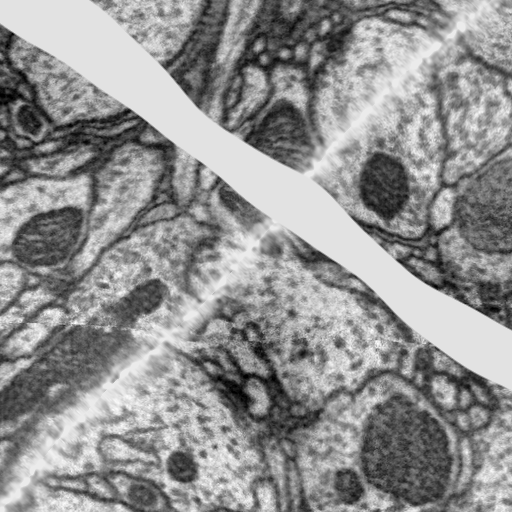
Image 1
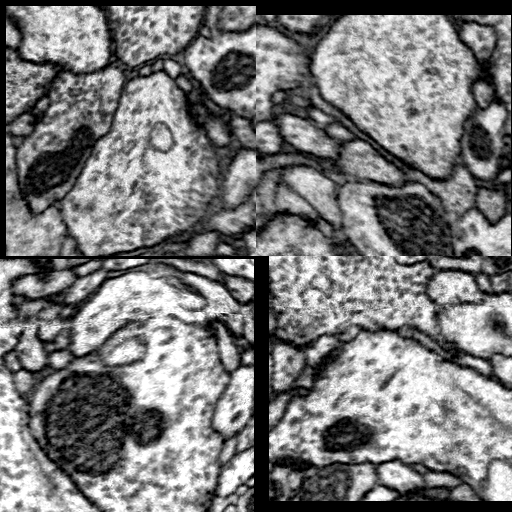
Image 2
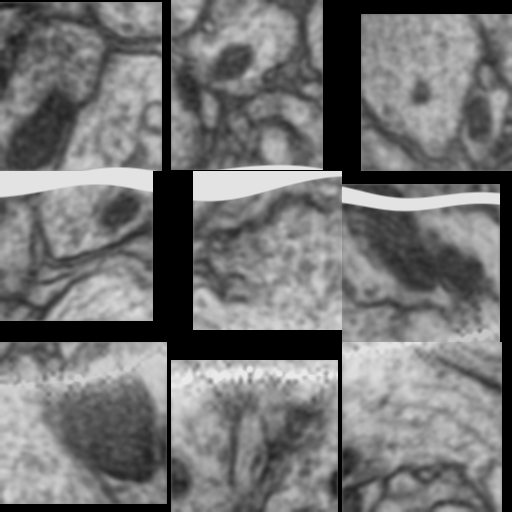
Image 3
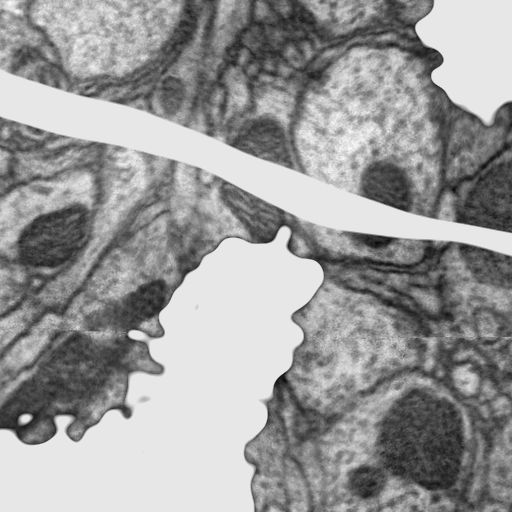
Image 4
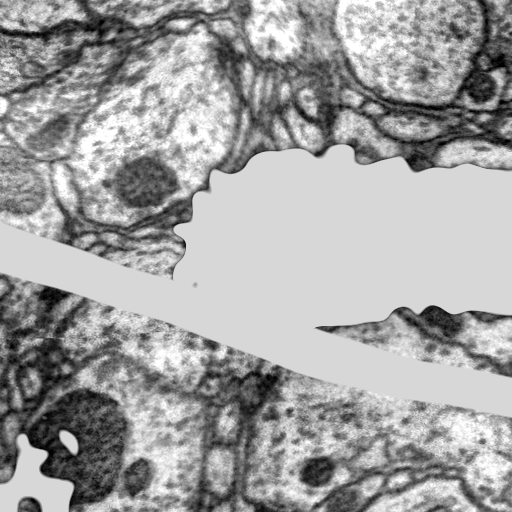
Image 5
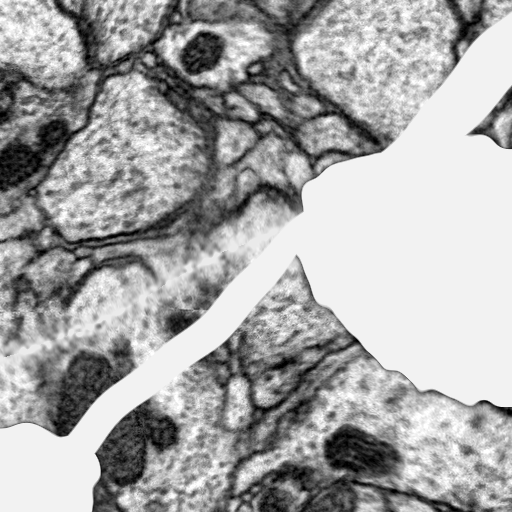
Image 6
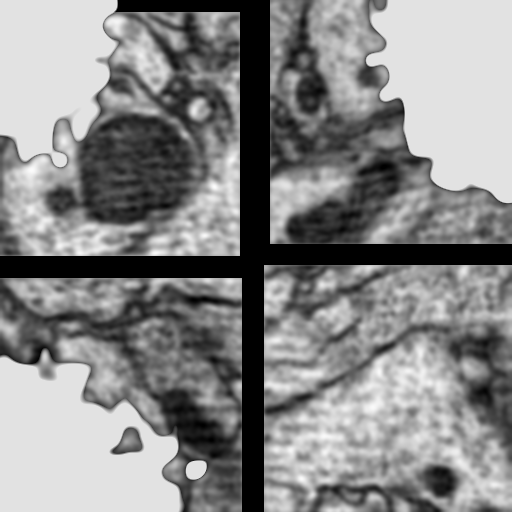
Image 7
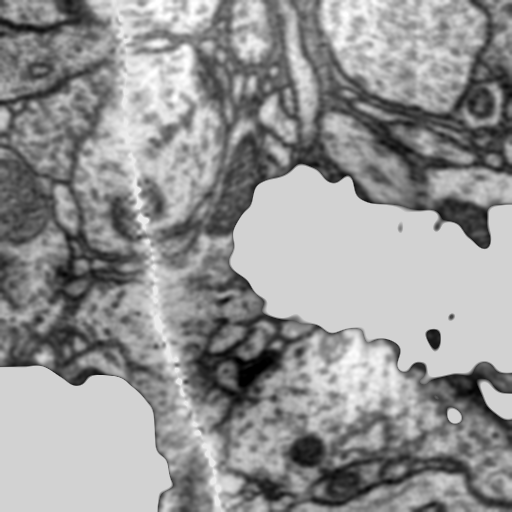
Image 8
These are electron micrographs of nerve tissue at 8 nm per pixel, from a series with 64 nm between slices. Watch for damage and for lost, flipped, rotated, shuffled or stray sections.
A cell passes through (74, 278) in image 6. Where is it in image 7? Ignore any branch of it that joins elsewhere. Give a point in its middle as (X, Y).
(177, 40)

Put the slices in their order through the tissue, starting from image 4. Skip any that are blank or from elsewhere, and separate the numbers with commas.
4, 1, 8, 5, 7, 3, 2, 6

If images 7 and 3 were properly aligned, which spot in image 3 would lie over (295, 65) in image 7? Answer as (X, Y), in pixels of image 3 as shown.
(492, 78)

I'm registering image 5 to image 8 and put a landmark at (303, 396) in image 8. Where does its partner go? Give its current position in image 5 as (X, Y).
(299, 414)

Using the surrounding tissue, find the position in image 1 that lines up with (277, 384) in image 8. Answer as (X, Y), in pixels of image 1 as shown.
(210, 411)

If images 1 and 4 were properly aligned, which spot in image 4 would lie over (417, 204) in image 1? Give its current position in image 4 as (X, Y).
(419, 208)

